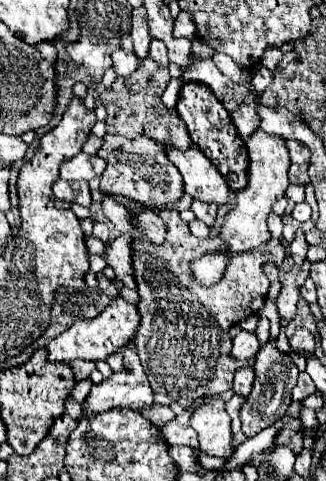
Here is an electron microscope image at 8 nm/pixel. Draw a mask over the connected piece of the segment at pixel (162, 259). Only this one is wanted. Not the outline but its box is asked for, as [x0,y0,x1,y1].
[131,210,285,406]

